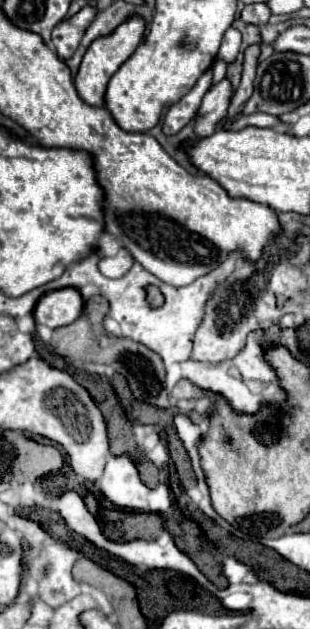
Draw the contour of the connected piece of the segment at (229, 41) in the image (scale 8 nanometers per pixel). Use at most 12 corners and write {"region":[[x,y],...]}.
{"region":[[236,28],[226,30],[218,58],[236,60],[242,34]]}

